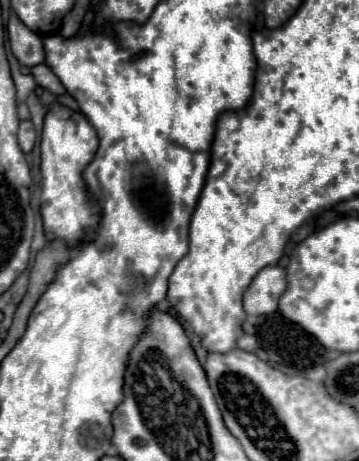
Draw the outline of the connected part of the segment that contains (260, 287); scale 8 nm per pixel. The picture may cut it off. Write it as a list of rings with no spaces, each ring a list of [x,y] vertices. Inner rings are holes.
[[[267,266],[263,268],[253,282],[249,284],[243,306],[249,316],[261,316],[261,314],[273,314],[279,304],[279,296],[287,288],[287,272],[281,266]]]

